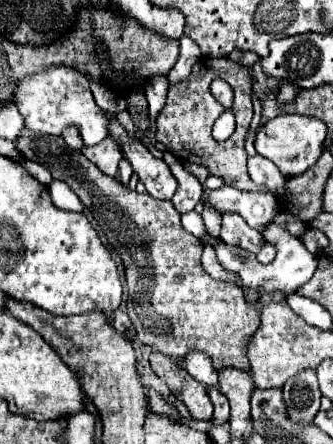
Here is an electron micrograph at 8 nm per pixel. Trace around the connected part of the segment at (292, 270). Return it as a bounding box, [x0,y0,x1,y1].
[213,225,317,299]

